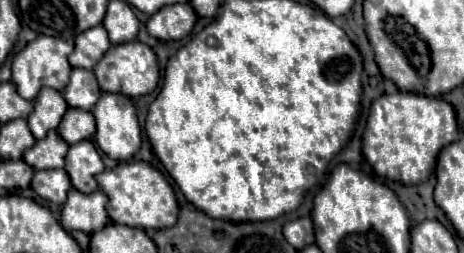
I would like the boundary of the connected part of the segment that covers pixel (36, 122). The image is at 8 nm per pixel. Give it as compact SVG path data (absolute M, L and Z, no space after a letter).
M42 88L42 92L34 100L34 110L26 120L34 138L42 140L48 130L58 128L66 110L68 104L60 92L54 92L52 88Z

